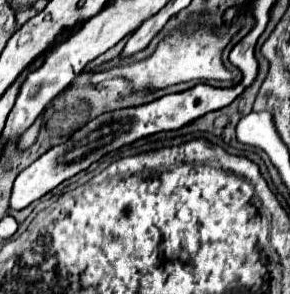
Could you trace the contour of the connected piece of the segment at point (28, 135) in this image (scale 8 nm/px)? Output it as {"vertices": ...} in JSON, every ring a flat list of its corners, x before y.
{"vertices":[[40,116,40,118,22,134,22,138,18,140,18,150,20,150,20,152,24,152,26,148,30,148,30,146,34,144,34,140,38,140,40,128,42,128,42,116]]}

